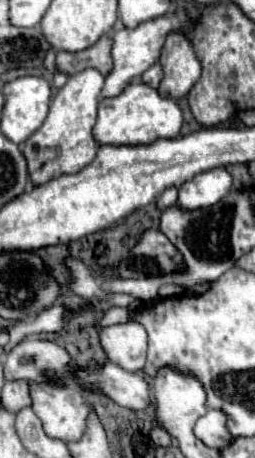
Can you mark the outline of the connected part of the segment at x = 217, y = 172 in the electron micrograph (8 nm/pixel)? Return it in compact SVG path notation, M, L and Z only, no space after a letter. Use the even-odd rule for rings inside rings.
M214 168L202 172L180 186L178 206L186 210L214 206L230 192L230 186L232 186L232 174L226 168Z

